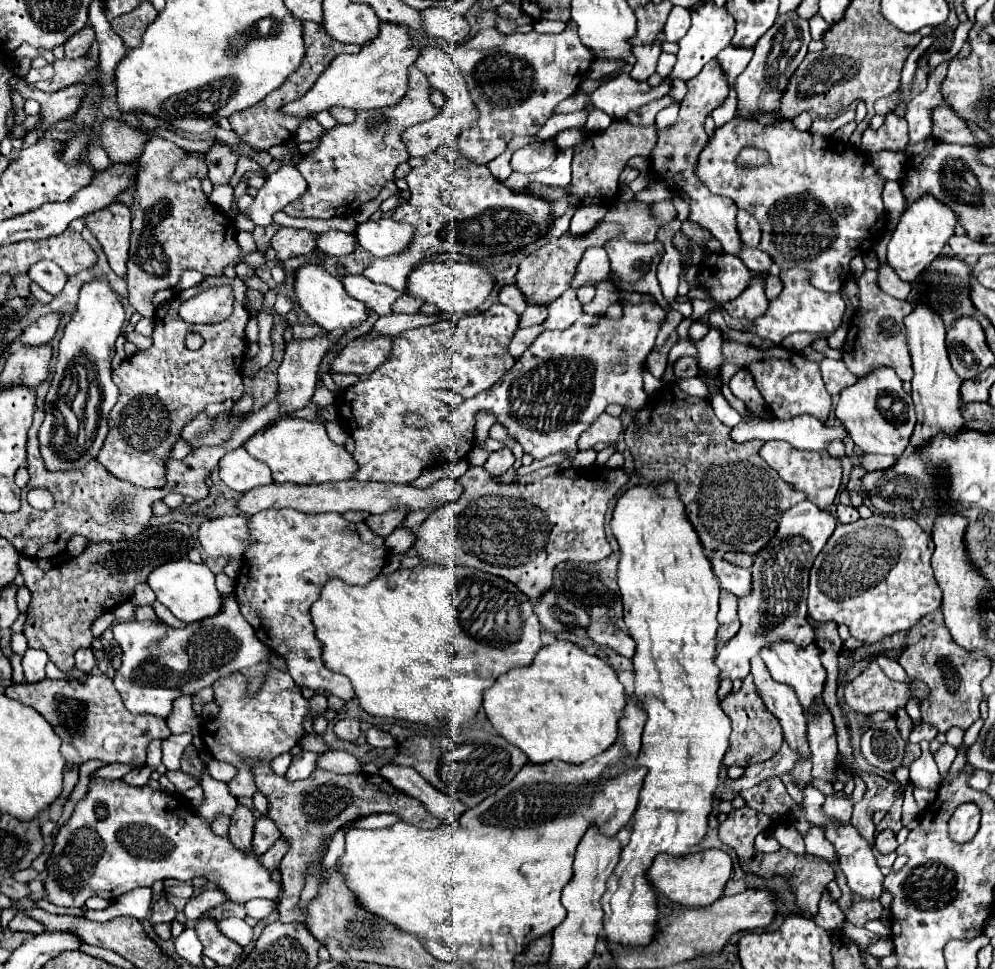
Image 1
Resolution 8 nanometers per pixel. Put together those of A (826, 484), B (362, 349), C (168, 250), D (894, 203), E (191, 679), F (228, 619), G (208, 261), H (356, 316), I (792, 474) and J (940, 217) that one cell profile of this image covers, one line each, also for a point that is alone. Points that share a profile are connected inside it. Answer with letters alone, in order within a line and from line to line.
A I
B
C G
D
E F
H
J

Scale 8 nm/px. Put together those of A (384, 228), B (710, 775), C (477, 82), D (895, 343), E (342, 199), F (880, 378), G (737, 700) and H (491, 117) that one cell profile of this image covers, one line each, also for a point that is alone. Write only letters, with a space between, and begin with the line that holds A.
A
B
C H
D
E
F
G

